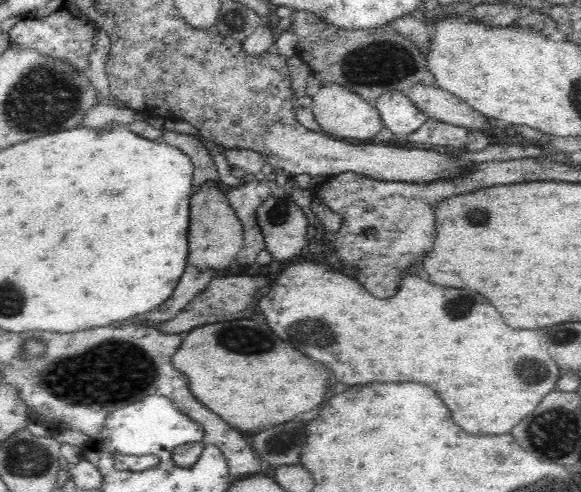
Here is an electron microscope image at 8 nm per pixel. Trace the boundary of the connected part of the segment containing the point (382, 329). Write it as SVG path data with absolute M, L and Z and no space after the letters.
M300 260L280 270L268 294L256 299L255 308L262 312L266 324L278 338L316 360L324 360L334 370L338 382L350 386L370 382L420 382L442 398L452 420L466 432L510 432L546 394L555 391L561 375L548 352L546 336L540 330L510 328L482 294L468 288L436 286L416 274L404 274L394 296L376 298L356 278L330 268L326 262Z

